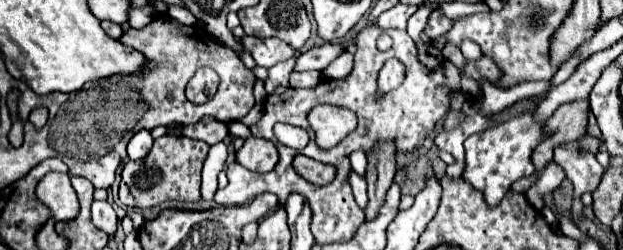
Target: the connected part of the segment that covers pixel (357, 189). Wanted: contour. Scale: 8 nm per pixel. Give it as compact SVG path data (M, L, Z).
M351 173L349 181L351 181L351 187L353 187L353 195L355 195L357 205L361 209L365 209L367 207L367 181L365 181L365 177L359 177L357 173Z

